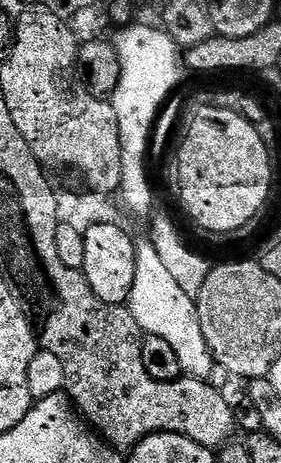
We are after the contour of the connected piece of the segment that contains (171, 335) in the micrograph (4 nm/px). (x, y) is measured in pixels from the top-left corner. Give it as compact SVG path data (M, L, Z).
M141 239L136 246L134 258L134 290L130 290L130 298L126 305L132 313L134 322L138 322L141 333L162 338L174 350L178 362L182 366L185 377L194 380L208 380L211 377L214 361L210 346L206 346L206 338L202 334L202 322L198 322L198 310L194 297L186 294L178 282L166 271L158 250L154 250L151 239Z

